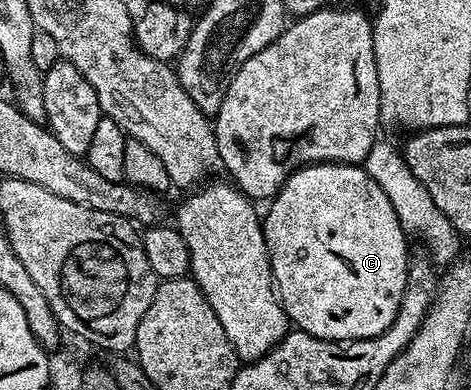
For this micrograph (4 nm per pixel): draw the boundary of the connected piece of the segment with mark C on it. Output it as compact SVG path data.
M318 162L311 166L302 166L284 182L280 192L273 195L268 206L269 211L266 214L264 211L263 214L263 225L269 263L273 269L273 285L277 287L277 296L281 299L281 307L285 309L285 314L296 329L328 342L359 342L366 338L379 336L397 319L397 313L405 295L411 261L409 246L405 243L407 233L400 226L399 216L392 208L386 193L383 192L382 188L379 188L379 184L372 179L372 176L364 168L357 164L346 164L344 162Z

